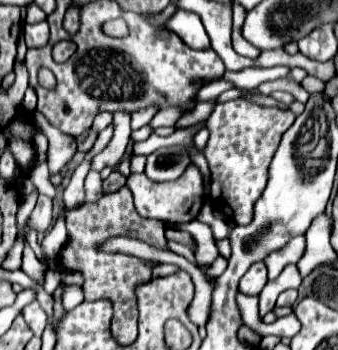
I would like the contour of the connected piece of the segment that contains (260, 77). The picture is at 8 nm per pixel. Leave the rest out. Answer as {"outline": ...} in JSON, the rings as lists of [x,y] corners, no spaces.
{"outline":[[[276,66],[276,68],[244,68],[238,72],[230,72],[226,70],[222,80],[232,82],[236,88],[246,88],[246,90],[254,90],[258,88],[258,84],[266,82],[266,80],[276,80],[284,78],[289,73],[290,68],[286,66]]]}

